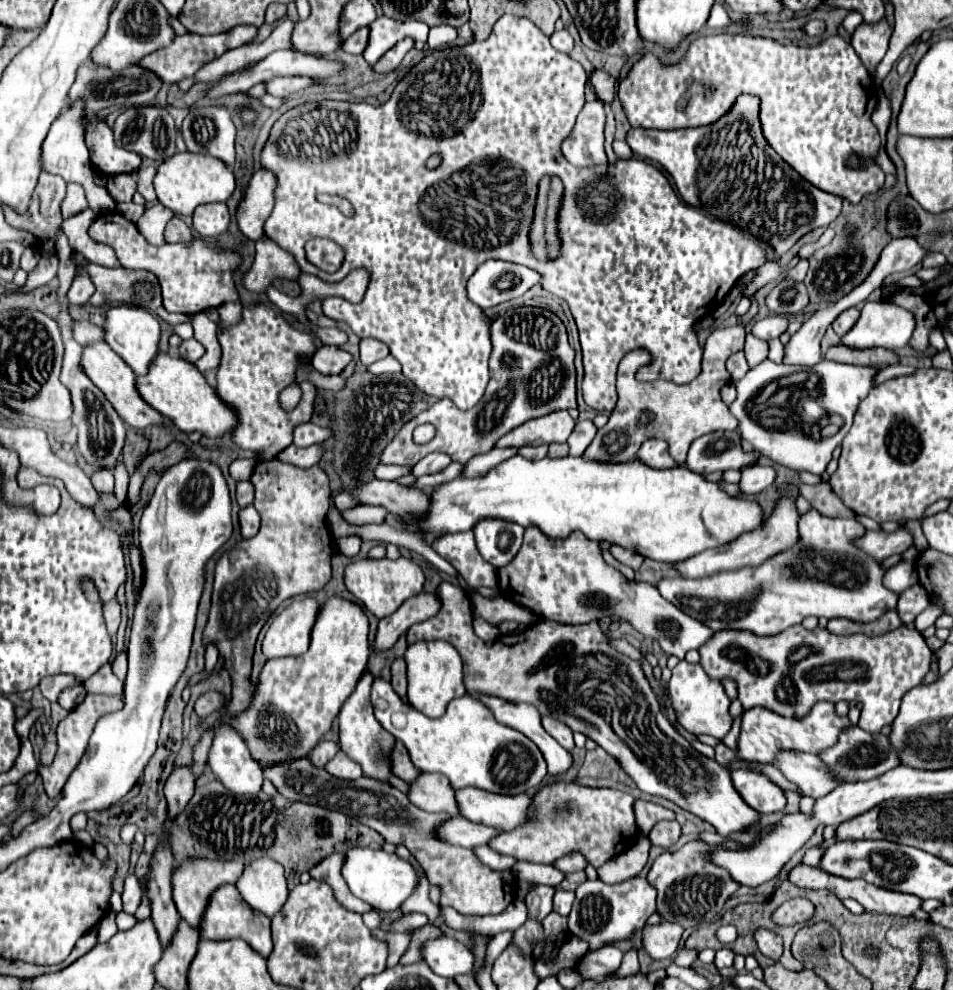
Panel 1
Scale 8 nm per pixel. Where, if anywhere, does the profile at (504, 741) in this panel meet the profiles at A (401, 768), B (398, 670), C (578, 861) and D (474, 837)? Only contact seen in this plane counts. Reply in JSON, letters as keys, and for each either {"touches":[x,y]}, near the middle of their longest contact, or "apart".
{"A":{"touches":[409,754]},"B":{"touches":[397,693]},"C":"apart","D":"apart"}

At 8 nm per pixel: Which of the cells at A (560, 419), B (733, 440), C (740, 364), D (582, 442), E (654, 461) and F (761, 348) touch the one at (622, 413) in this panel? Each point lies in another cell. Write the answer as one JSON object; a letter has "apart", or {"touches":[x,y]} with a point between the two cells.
{"A":"apart","B":{"touches":[702,436]},"C":{"touches":[726,366]},"D":{"touches":[591,441]},"E":{"touches":[667,444]},"F":{"touches":[744,342]}}

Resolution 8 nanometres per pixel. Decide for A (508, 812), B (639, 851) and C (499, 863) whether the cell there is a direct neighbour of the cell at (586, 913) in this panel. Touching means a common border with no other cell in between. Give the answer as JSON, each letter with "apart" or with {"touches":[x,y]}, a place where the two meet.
{"A":"apart","B":{"touches":[616,882]},"C":"apart"}

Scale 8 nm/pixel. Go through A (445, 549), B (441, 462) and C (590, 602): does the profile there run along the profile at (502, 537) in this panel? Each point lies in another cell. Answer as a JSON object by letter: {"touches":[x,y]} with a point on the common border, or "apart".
{"A":{"touches":[479,552]},"B":"apart","C":{"touches":[516,554]}}

